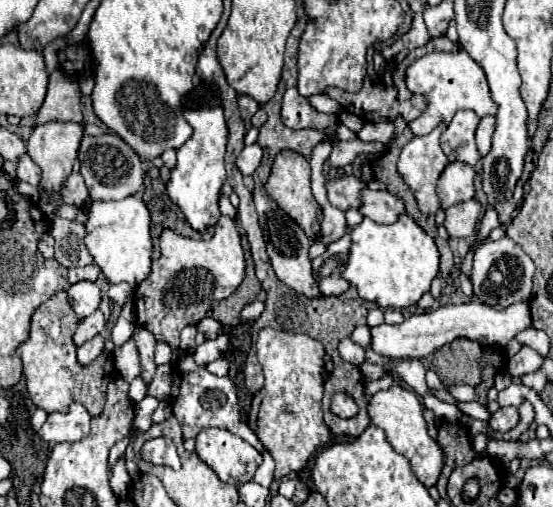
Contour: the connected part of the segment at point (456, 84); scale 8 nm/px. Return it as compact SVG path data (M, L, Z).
M431 52L419 60L415 60L407 70L407 88L415 94L423 94L427 98L425 112L409 122L409 128L415 136L429 134L439 124L449 124L449 120L459 110L473 110L479 118L495 116L497 104L493 102L487 86L487 78L483 68L465 52Z

